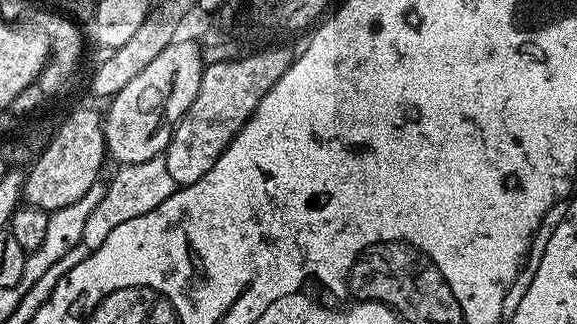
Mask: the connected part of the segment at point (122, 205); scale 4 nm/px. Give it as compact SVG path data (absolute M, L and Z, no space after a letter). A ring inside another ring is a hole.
M165 158L149 159L139 163L127 163L117 168L111 179L106 183L106 192L100 205L96 205L96 210L88 215L88 222L84 225L81 246L87 252L100 249L104 241L112 234L112 229L124 225L124 221L132 221L132 217L140 217L143 213L152 213L172 193L176 190L176 185L172 181L172 173L168 173L168 165Z

